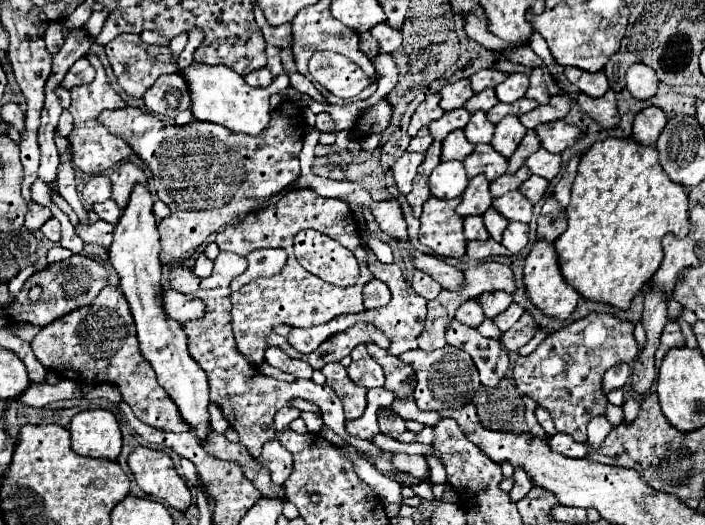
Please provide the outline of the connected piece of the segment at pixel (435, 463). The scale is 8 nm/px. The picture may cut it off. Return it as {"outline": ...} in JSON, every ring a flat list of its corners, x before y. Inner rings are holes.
{"outline":[[425,456,429,460,429,466,431,466,431,484,445,484,447,482,447,474,445,474,445,468,441,466,439,458,435,456]]}

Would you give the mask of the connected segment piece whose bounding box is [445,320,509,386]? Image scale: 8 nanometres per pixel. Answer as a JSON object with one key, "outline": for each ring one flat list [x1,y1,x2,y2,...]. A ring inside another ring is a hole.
{"outline":[[457,320,447,326,445,340,473,358,483,386,495,386,505,376,509,368,509,354,503,350,499,340,485,338,475,328,467,328]]}

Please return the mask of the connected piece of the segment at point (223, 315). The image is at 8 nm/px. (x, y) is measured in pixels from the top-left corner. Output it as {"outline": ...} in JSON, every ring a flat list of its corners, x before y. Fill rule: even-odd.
{"outline":[[221,252,215,260,215,268,213,274,209,278,197,278,191,270,183,268,183,266,173,266,171,268,171,288,179,290,183,294,189,296,199,296,205,304,207,304,207,312,203,316,203,320,193,320,191,324,185,324,185,334,189,338,189,352,191,358,205,370,207,380,209,380,209,390,211,390,211,402,215,402,223,416,227,418,227,422,239,432,241,444,247,446,247,450,259,458,261,448,267,440,275,438,275,428,273,428,273,416,279,408,289,406,289,400,299,396,307,402,313,402,323,416,323,422,337,432,339,436,343,436,351,446,367,452,367,454,377,454,379,448,375,444,371,444,369,440,359,440,353,436,347,436,343,432,343,406,337,398,337,394,325,384,319,386,311,380,295,380,291,384,275,380,275,378,267,378,263,376,257,368,251,368,243,356,239,356,239,352,235,352,235,338,233,338,233,328,231,328,231,288,229,282,243,274,247,270,247,260,231,254,231,252]]}

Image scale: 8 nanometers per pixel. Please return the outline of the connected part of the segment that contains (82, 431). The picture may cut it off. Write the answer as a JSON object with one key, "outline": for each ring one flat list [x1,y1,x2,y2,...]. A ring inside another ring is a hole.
{"outline":[[83,410,71,420,71,448,79,456,117,460,121,454,121,430,111,410]]}

